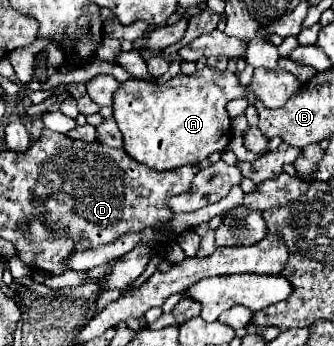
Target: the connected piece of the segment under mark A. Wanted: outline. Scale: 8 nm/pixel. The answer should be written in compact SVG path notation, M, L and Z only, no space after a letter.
M205 66L195 74L177 74L167 82L149 82L149 80L127 80L113 94L113 118L119 124L119 130L125 140L125 152L137 162L155 168L155 170L173 170L185 164L197 166L203 158L209 158L213 152L221 152L231 142L231 118L227 114L227 102L241 98L239 80L233 72L219 72Z

